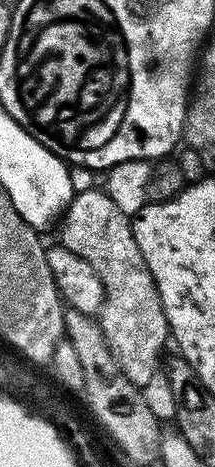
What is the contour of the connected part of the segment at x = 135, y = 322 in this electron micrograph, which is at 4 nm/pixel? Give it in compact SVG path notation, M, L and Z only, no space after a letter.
M94 189L74 194L69 208L65 210L64 216L60 220L60 227L60 246L71 249L71 253L75 253L75 257L83 257L83 261L87 261L91 265L91 269L95 269L95 273L99 273L99 281L103 281L105 300L101 306L99 324L111 353L121 366L122 373L137 387L145 387L147 381L151 381L151 377L158 374L159 362L163 357L160 353L165 347L165 342L167 344L170 342L171 332L167 317L163 313L163 301L159 301L159 289L151 277L151 269L147 269L147 261L143 257L143 253L139 253L139 245L135 245L130 216L121 212L104 190Z

